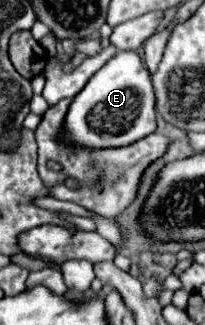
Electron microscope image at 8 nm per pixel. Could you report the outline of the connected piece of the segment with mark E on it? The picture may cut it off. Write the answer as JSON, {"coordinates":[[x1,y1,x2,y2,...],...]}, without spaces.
{"coordinates":[[117,52,97,70,85,88,73,98,63,120,57,142,79,148,123,148,155,132,155,92,141,58,131,52]]}

